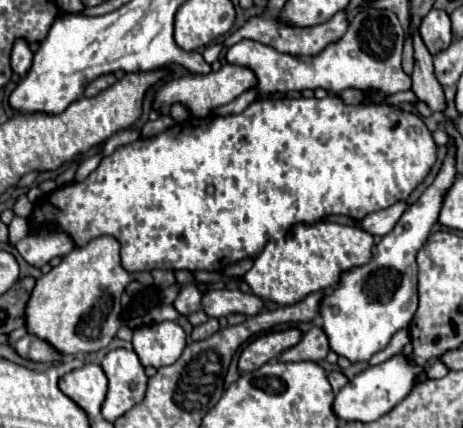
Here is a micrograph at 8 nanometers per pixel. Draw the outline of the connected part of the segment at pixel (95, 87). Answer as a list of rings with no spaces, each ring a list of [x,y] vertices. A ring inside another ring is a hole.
[[[114,74],[101,75],[101,77],[97,77],[95,81],[91,81],[91,83],[87,85],[87,89],[85,89],[85,97],[95,97],[97,93],[101,93],[103,89],[107,89],[107,87],[113,85],[113,83],[115,83]]]

